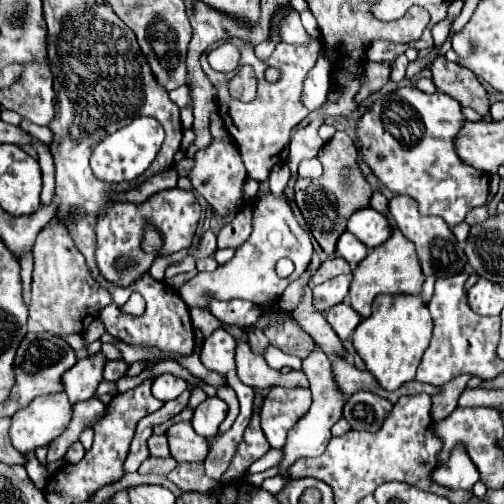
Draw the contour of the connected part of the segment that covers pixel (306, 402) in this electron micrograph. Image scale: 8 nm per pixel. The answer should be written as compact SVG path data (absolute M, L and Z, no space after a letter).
M272 387L260 409L262 429L268 443L274 449L282 449L286 443L286 433L296 425L300 417L310 409L312 397L310 389L284 389Z

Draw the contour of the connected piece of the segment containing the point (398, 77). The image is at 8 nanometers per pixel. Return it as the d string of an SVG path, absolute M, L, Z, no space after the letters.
M400 55L400 57L392 63L392 75L390 75L390 79L392 79L394 83L400 83L400 81L404 79L406 67L408 67L408 59L406 59L406 55Z

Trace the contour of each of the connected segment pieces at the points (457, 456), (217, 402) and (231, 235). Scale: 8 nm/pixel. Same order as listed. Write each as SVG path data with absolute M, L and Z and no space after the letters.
M456 445L450 451L446 463L438 465L432 473L432 479L450 489L472 489L472 485L480 479L476 465L470 461L468 453L462 445Z
M208 397L194 409L192 427L202 437L216 437L218 427L228 413L228 405L218 397Z
M240 209L236 217L218 233L218 247L240 247L252 233L252 211Z

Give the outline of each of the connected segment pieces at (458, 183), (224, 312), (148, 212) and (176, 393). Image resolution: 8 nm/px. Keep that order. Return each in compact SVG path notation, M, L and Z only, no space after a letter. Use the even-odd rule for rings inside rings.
M404 85L380 97L362 115L356 135L366 163L390 191L416 199L422 215L438 215L454 227L464 221L470 209L488 203L490 177L462 165L458 153L454 153L454 137L458 137L464 123L462 107L452 97L444 93L428 95Z
M210 299L208 311L222 323L240 325L240 327L250 327L260 317L260 309L254 303L248 303L244 299L230 299L230 301Z
M178 187L160 191L152 197L148 197L142 203L120 203L110 201L100 211L100 217L96 221L96 265L100 269L100 275L118 287L128 287L138 277L144 277L150 271L150 265L160 255L170 255L170 251L180 251L184 247L192 245L192 237L196 233L200 219L200 205L192 191L182 191ZM154 227L162 235L162 247L152 255L140 255L140 241L144 237L144 229ZM118 255L132 257L132 267L128 271L118 271L114 267L114 261Z
M164 373L164 375L158 375L154 381L152 381L152 395L160 401L172 401L176 397L180 397L184 391L188 389L188 383L180 377L174 377L170 373Z

